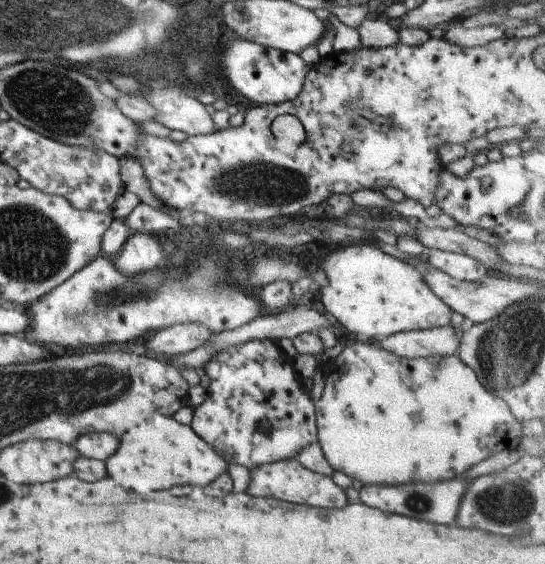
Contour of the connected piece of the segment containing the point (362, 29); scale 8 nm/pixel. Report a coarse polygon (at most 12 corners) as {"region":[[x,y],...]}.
{"region":[[364,17],[356,27],[361,48],[398,42],[398,29]]}

